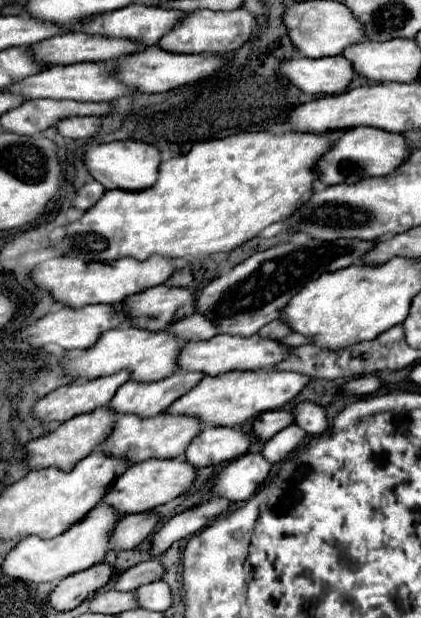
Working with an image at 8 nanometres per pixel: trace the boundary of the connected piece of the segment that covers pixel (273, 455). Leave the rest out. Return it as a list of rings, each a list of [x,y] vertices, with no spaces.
[[[292,424],[288,428],[280,430],[274,438],[270,438],[266,442],[262,454],[270,462],[280,462],[280,460],[284,460],[290,452],[294,452],[300,446],[300,442],[304,440],[304,436],[306,436],[306,432],[300,426]]]

